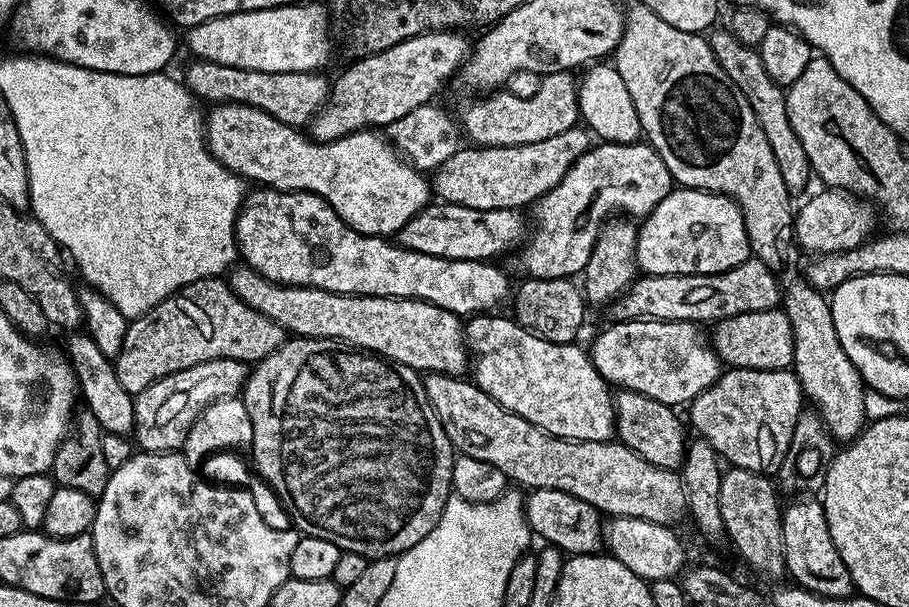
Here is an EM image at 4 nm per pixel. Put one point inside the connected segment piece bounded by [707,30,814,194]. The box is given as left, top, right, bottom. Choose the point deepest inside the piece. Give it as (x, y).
(742, 62)

